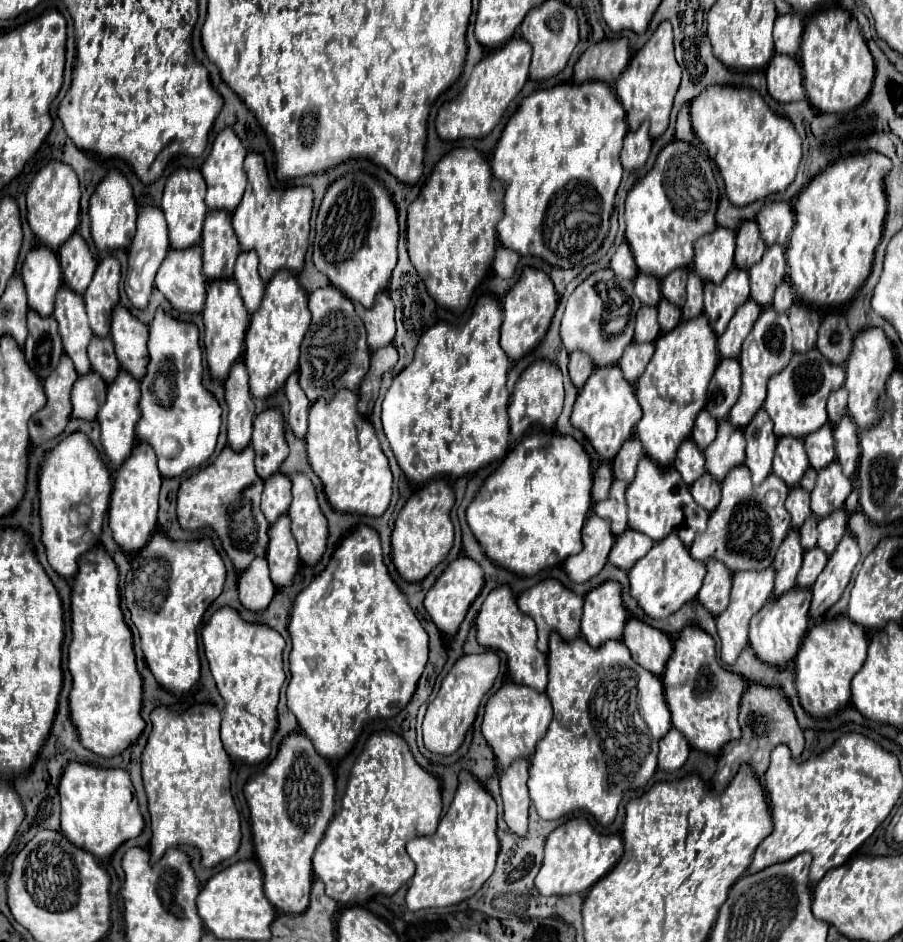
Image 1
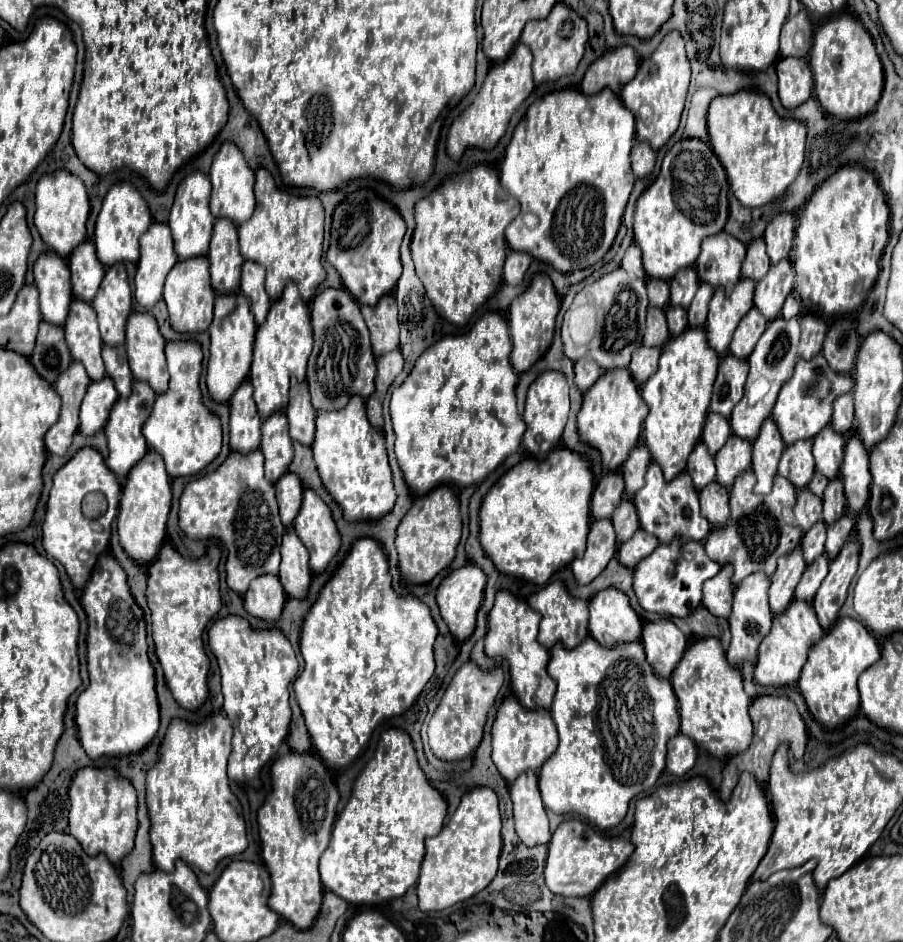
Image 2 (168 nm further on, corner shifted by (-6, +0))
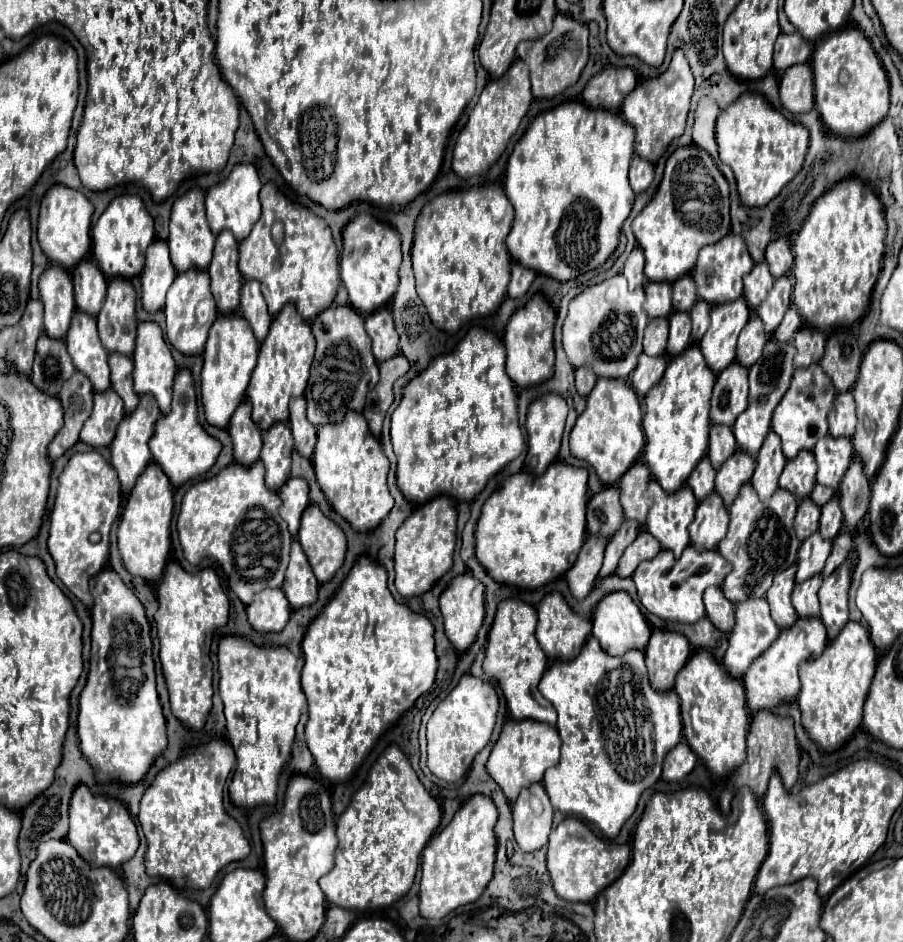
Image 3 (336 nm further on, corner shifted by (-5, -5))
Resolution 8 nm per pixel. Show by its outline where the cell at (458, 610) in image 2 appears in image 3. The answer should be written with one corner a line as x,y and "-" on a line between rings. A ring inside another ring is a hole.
470,572
456,576
440,596
440,610
444,616
446,636
452,646
464,654
484,620
484,588

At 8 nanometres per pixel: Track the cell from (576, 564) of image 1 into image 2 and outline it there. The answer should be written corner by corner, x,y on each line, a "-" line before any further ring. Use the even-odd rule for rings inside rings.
611,519
593,521
583,557
577,557
571,563
577,583
579,585
591,583
591,579
595,579
603,571
603,567
607,567
615,551
617,551
617,537
615,537

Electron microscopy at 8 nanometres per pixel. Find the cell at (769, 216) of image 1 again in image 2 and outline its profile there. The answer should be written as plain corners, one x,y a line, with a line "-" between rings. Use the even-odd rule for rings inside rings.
779,213
775,215
765,229
763,235
767,243
767,255
771,257
771,263
779,263
781,259
789,257
793,239
795,239
795,219
791,213

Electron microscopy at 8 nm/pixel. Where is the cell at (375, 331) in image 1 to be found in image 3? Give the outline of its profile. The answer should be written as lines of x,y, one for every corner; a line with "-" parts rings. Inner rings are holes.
382,308
378,312
372,312
366,318
366,332
372,338
372,352
376,362
390,360
398,354
398,332
394,328
390,310

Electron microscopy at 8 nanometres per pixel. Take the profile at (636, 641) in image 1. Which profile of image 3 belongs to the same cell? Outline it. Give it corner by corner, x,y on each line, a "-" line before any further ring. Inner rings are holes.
654,630
644,654
650,686
658,692
668,692
674,688
676,674
688,662
692,648
686,636
678,632

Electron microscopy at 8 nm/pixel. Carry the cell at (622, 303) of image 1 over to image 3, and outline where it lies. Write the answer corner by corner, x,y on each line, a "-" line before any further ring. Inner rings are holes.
616,274
596,286
586,288
570,302
568,316
564,320
564,350
574,368
592,368
600,378
626,380
642,354
642,336
648,324
644,310
644,288
630,290
622,274

